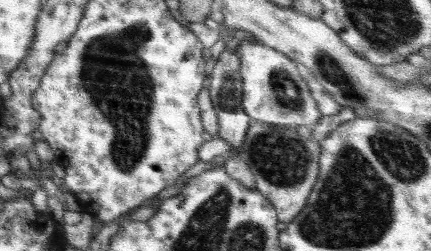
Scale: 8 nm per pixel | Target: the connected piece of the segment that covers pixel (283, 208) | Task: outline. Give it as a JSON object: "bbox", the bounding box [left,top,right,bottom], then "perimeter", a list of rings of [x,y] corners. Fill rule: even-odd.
{"bbox":[237,107,357,224],"perimeter":[[[343,107],[333,117],[321,116],[313,133],[308,138],[299,135],[295,127],[251,121],[245,139],[237,155],[241,157],[255,176],[256,188],[273,204],[278,221],[289,224],[305,207],[309,194],[319,175],[320,141],[323,141],[334,129],[357,117],[349,107]],[[314,141],[314,142],[313,142]]]}

